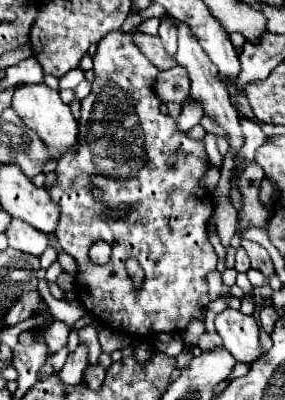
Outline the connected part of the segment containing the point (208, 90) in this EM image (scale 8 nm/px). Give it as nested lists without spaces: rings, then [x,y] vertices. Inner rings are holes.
[[[177,23],[179,27],[179,49],[177,49],[177,61],[179,65],[183,65],[189,73],[189,79],[191,79],[191,97],[195,97],[201,105],[203,105],[203,111],[205,115],[209,117],[215,117],[219,127],[231,137],[229,141],[229,153],[235,155],[235,151],[239,151],[239,147],[243,145],[243,133],[241,133],[241,127],[239,127],[239,117],[237,117],[237,111],[233,109],[231,101],[229,101],[229,93],[227,89],[223,89],[223,85],[219,83],[217,79],[217,69],[215,65],[211,65],[211,59],[207,57],[207,53],[203,53],[197,37],[191,33],[191,29],[187,29],[187,25],[183,23]]]

